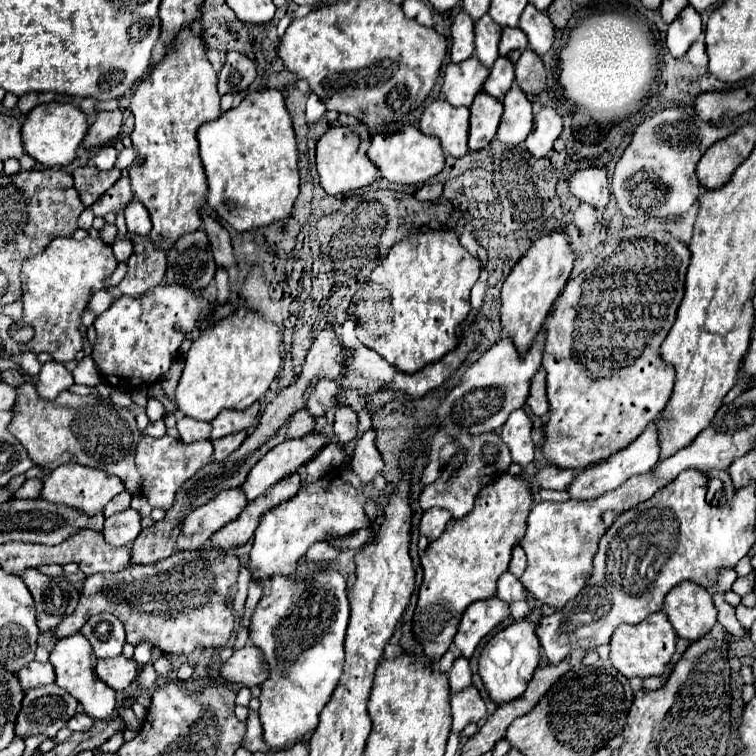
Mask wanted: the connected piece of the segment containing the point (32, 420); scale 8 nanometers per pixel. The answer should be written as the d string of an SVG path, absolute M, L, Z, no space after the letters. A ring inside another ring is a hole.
M22 383L16 387L16 391L18 397L12 405L14 417L8 429L26 447L30 459L38 467L54 471L64 463L80 463L114 473L126 483L128 491L140 491L140 473L134 463L140 429L136 427L136 419L128 409L118 407L110 399L102 399L96 393L80 397L70 391L62 391L56 399L46 401L36 393L34 383Z

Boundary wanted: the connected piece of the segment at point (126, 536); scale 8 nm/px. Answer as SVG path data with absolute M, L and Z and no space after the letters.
M134 509L108 517L102 527L104 541L108 541L114 547L130 545L138 537L138 533L140 533L140 515Z

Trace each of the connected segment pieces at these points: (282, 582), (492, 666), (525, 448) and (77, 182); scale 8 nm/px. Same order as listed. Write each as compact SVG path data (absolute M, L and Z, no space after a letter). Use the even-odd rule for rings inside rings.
M322 569L306 575L304 581L274 575L268 593L258 601L250 617L250 641L264 653L268 663L268 679L260 683L260 721L264 727L264 741L278 749L286 749L302 741L306 733L318 725L322 707L330 701L344 667L344 635L348 625L348 597L346 579L336 569Z
M538 609L530 611L526 619L516 621L510 627L498 631L482 649L482 655L478 659L478 665L480 665L478 673L482 677L488 697L496 705L510 703L512 699L520 697L520 693L524 693L526 689L526 683L532 679L534 669L540 665L540 641L532 629L532 625L536 625L536 617L542 617Z
M524 409L512 411L500 431L502 441L510 447L512 461L522 467L526 467L534 459L534 443L530 439L530 431L532 431L532 421Z
M80 167L72 173L74 177L74 187L84 201L86 207L90 207L114 181L120 177L120 169L110 169L110 171L100 171L96 167Z

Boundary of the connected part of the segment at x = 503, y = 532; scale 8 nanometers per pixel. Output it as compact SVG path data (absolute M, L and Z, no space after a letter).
M502 473L500 477L496 477L494 481L484 485L484 489L476 495L474 511L468 513L468 517L452 519L446 525L444 533L428 545L428 549L422 555L424 581L422 581L422 589L420 589L418 607L414 613L414 635L424 645L424 651L430 659L440 657L448 651L448 647L452 645L452 639L458 631L462 613L466 611L468 605L496 595L496 581L508 569L510 553L512 553L514 545L518 545L526 533L526 519L528 519L528 513L532 511L532 507L534 507L534 499L532 499L530 483L520 475Z

